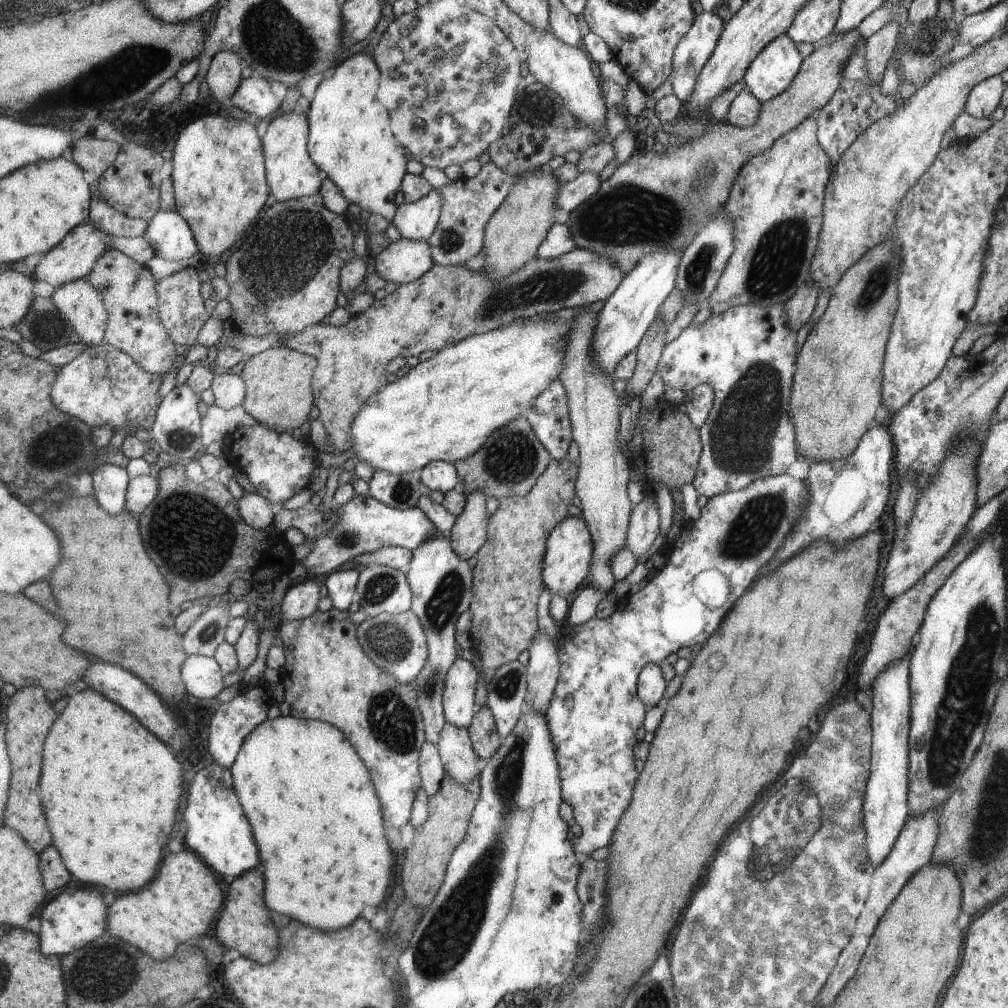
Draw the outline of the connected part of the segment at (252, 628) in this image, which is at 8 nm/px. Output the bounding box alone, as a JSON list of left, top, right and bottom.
[222,620,261,687]

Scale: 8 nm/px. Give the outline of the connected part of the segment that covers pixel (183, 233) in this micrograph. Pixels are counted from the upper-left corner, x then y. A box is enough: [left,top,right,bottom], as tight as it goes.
[141,210,198,261]

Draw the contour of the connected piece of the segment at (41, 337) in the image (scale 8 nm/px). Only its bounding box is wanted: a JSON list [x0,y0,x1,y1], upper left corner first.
[14,296,76,351]

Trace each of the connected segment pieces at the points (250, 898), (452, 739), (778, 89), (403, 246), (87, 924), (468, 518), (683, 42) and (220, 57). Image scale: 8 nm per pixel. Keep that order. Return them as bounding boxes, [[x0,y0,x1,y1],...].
[[212,868,279,964],[436,723,483,783],[742,35,801,103],[374,237,433,284],[39,886,110,956],[448,490,488,560],[666,11,723,102],[205,51,243,103]]

